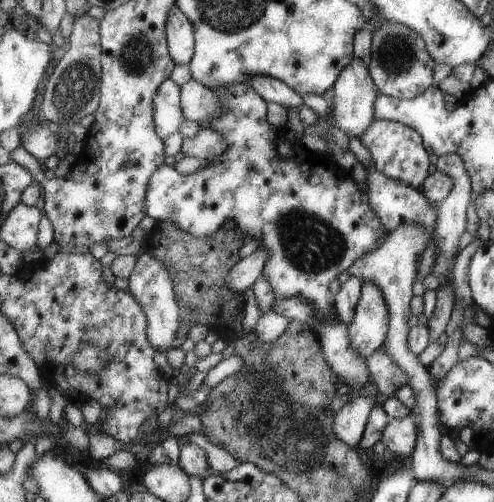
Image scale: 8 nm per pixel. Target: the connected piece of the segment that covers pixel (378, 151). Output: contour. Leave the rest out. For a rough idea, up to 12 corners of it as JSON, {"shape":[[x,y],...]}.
{"shape":[[374,119],[359,135],[374,170],[414,189],[430,161],[419,133]]}

